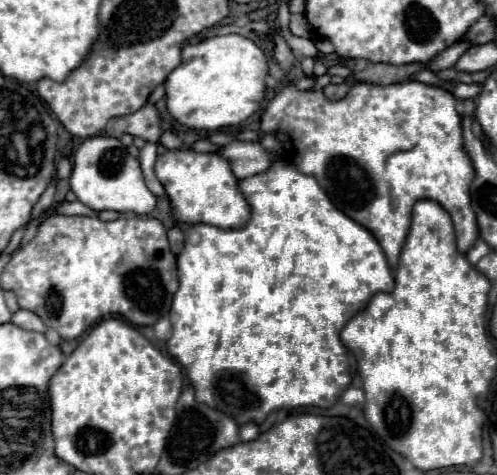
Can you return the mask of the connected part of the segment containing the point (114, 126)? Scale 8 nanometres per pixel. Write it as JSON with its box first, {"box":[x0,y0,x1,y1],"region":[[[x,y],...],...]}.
{"box":[105,102,161,144],"region":[[[147,102],[135,114],[109,120],[105,134],[113,136],[113,138],[121,138],[123,134],[131,134],[131,136],[139,136],[147,142],[157,144],[157,140],[161,136],[161,116],[157,112],[157,106]]]}

